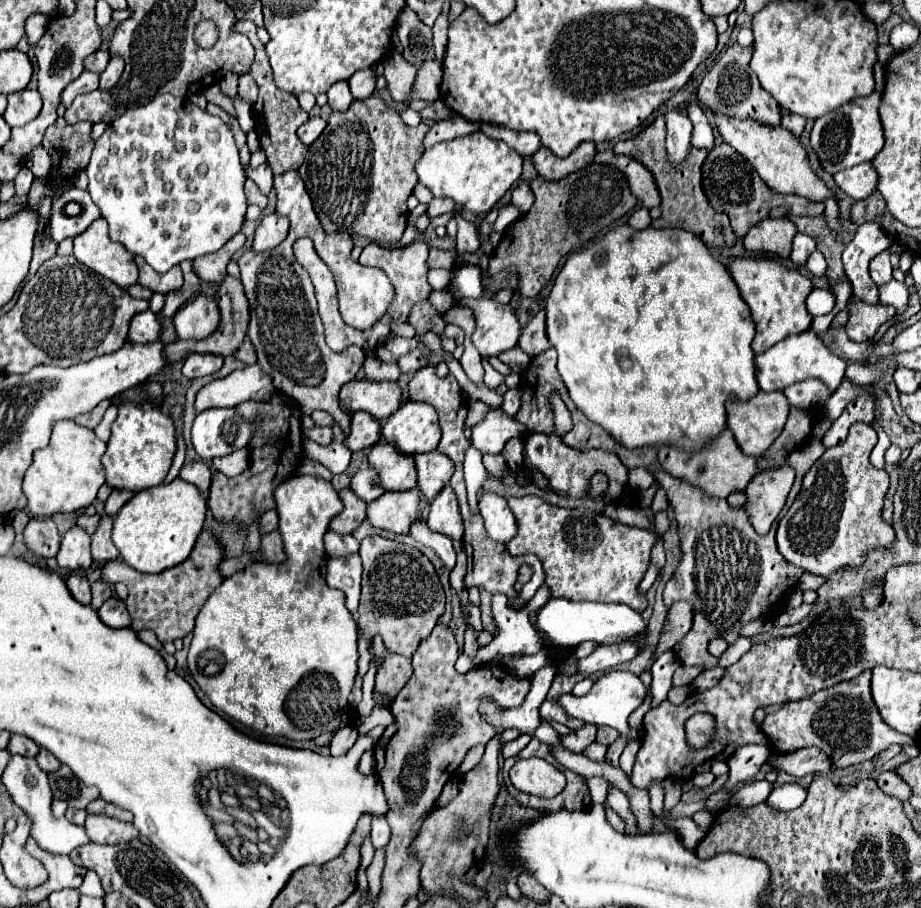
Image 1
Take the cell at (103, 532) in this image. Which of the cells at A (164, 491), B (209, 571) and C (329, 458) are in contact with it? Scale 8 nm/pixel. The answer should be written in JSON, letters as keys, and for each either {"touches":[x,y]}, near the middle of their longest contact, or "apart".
{"A":{"touches":[112,540]},"B":{"touches":[109,560]},"C":"apart"}

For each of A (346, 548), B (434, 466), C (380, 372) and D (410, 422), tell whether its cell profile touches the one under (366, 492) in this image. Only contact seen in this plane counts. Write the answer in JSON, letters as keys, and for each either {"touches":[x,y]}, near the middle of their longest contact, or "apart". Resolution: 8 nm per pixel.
{"A":"apart","B":"apart","C":"apart","D":"apart"}

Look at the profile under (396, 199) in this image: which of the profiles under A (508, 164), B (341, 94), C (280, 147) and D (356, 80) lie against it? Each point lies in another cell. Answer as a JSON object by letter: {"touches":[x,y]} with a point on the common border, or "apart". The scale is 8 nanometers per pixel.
{"A":{"touches":[415,165]},"B":{"touches":[344,110]},"C":{"touches":[304,158]},"D":{"touches":[365,98]}}

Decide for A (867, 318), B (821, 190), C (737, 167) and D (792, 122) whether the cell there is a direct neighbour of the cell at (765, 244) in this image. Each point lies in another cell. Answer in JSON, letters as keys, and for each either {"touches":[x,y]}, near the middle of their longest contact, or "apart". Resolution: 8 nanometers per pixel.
{"A":"apart","B":"apart","C":{"touches":[755,224]},"D":"apart"}

